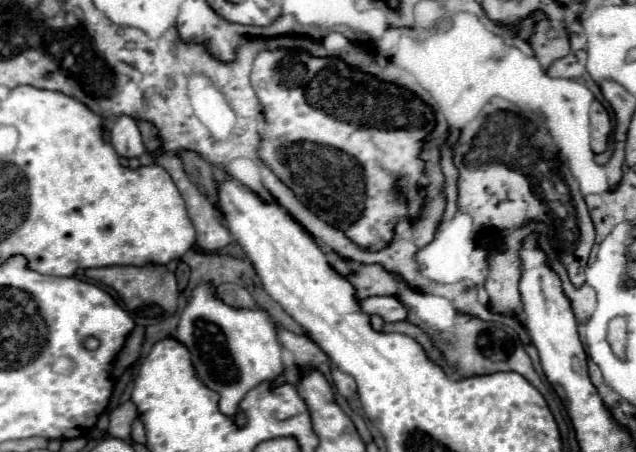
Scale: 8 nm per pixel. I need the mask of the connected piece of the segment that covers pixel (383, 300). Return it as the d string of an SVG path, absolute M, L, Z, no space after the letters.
M373 296L361 300L361 308L369 314L379 314L385 322L403 322L407 320L407 308L395 296Z

